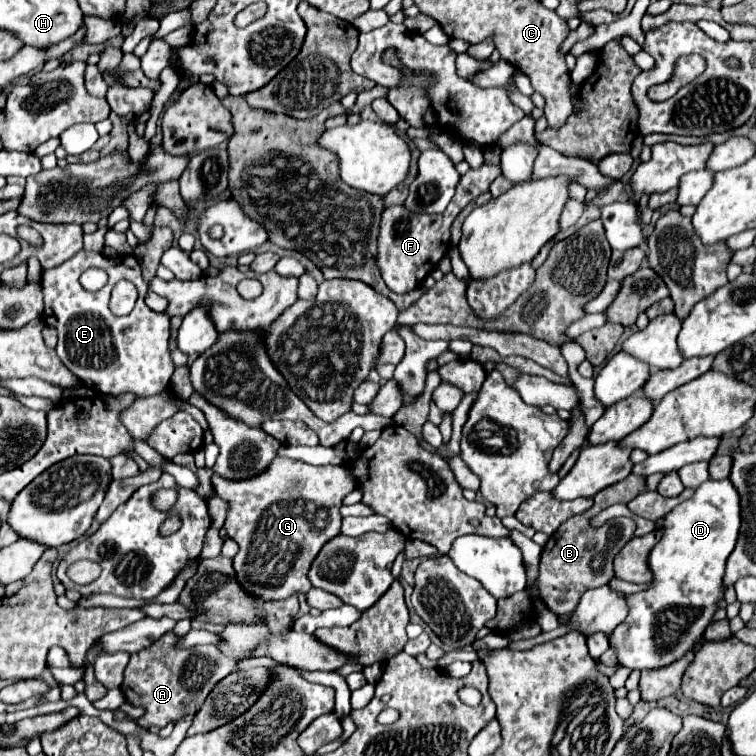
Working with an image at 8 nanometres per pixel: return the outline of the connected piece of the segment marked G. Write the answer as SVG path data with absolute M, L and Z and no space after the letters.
M275 458L267 470L253 478L227 480L213 474L211 484L217 496L231 502L223 528L227 536L239 544L239 554L233 558L233 566L239 582L243 582L243 588L267 600L289 598L293 592L305 594L311 588L307 574L313 560L317 558L319 550L339 534L341 500L355 488L355 480L347 474L347 466L311 466L293 458Z

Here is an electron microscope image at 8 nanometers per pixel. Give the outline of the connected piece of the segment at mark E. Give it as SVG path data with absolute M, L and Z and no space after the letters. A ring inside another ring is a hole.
M79 252L79 254L71 256L67 262L63 262L61 266L45 270L43 278L41 278L41 286L43 286L43 296L45 296L45 312L43 312L45 324L55 328L59 334L59 342L55 348L57 356L77 378L81 378L83 384L87 384L93 390L109 390L111 394L131 392L137 398L149 398L149 396L161 394L169 386L169 378L173 374L173 362L171 362L169 348L167 348L169 316L153 312L143 302L143 298L147 294L147 284L141 278L141 266L135 256L117 254L115 258L103 258L103 254L97 254L97 252ZM91 266L103 268L109 276L107 284L97 292L89 292L79 284L79 276ZM119 280L129 280L139 290L139 300L135 304L135 310L129 316L121 316L121 318L113 316L109 310L109 296L111 296L113 286Z

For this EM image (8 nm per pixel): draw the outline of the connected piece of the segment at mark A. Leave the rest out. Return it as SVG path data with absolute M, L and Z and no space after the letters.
M171 632L161 636L157 642L153 642L151 648L131 654L131 660L125 668L121 692L131 706L145 710L145 714L135 720L145 730L151 726L163 728L167 722L177 722L179 718L183 718L183 714L195 714L213 686L221 678L237 670L235 662L223 656L213 644L177 650L173 646L173 640L177 640L177 636Z

